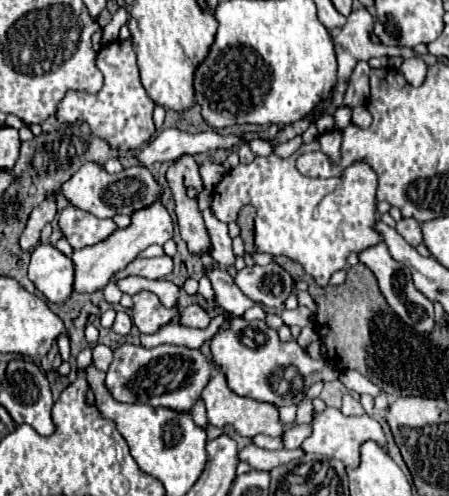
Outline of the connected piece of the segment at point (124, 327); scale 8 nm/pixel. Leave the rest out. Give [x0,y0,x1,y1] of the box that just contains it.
[112,310,132,336]

